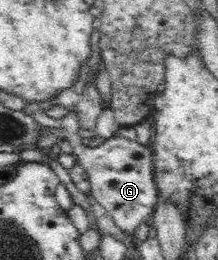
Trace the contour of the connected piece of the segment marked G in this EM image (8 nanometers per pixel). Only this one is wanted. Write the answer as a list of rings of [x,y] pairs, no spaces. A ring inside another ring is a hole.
[[[46,105],[36,111],[34,120],[42,128],[60,129],[62,138],[68,140],[73,147],[73,155],[77,157],[76,163],[82,166],[87,174],[92,196],[106,209],[116,226],[132,241],[138,226],[142,222],[149,222],[155,206],[159,203],[158,189],[153,179],[151,147],[116,134],[105,139],[104,142],[86,147],[82,144],[82,137],[80,137],[82,125],[74,108],[69,108],[70,116],[50,118],[46,115],[45,107]]]

